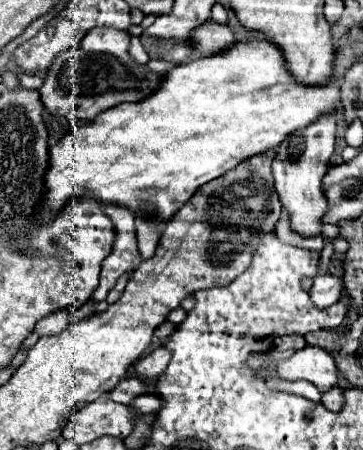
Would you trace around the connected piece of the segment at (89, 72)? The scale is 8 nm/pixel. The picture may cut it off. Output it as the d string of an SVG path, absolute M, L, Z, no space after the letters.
M93 28L83 38L81 46L61 52L53 60L51 68L47 70L45 82L39 90L45 110L51 112L53 116L77 116L79 114L79 120L93 120L99 112L113 108L115 104L135 102L135 100L143 100L143 96L149 96L155 90L155 86L159 84L159 76L163 76L163 74L155 74L155 72L147 70L147 66L139 66L129 58L129 54L127 54L129 38L131 36L127 32L121 32L115 28Z

